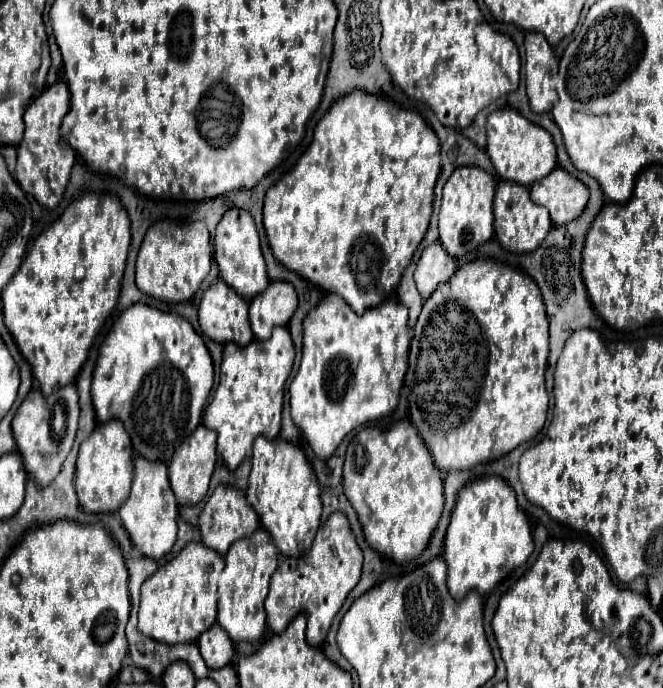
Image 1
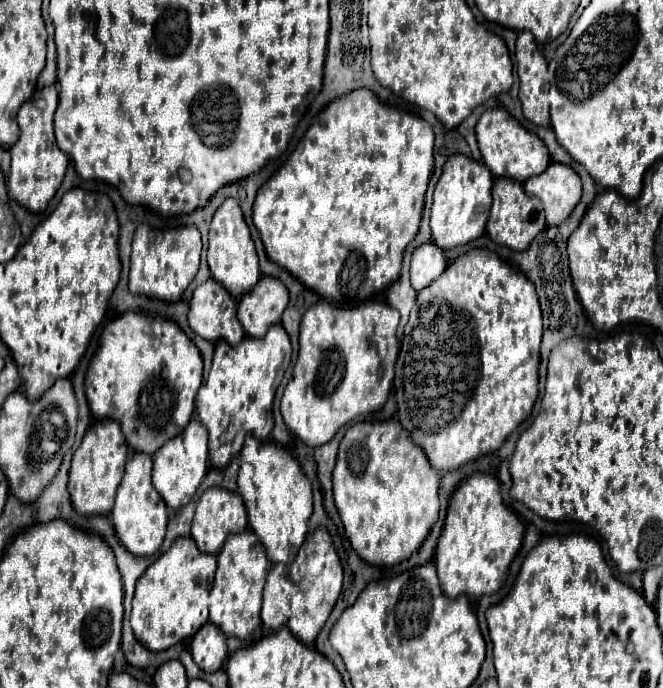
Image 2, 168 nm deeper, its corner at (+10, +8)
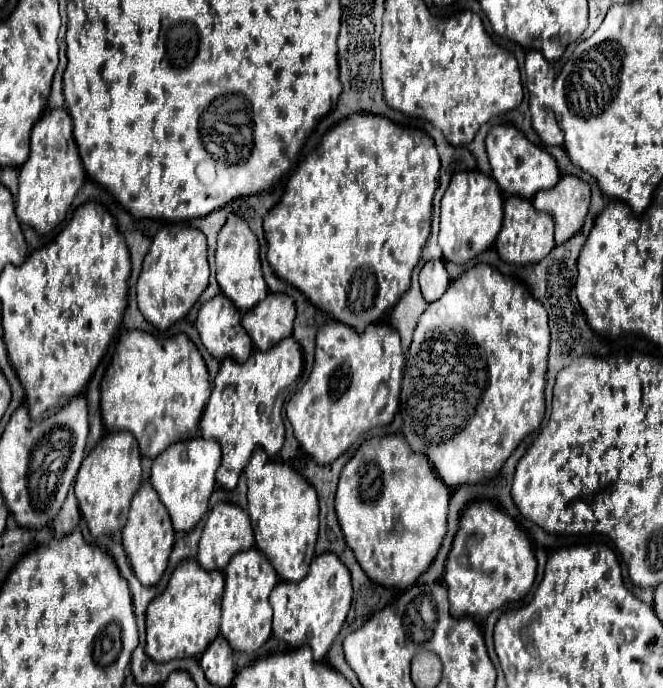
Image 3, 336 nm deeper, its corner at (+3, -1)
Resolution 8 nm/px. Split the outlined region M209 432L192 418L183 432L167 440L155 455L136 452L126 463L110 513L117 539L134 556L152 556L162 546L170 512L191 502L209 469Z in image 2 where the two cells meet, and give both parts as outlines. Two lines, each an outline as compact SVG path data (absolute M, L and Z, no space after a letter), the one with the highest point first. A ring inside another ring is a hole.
M192 418L183 432L167 440L153 455L152 483L169 512L173 513L191 502L209 469L209 432L199 420Z
M136 452L126 463L110 513L117 539L134 556L152 556L162 546L170 512L152 483L152 456Z

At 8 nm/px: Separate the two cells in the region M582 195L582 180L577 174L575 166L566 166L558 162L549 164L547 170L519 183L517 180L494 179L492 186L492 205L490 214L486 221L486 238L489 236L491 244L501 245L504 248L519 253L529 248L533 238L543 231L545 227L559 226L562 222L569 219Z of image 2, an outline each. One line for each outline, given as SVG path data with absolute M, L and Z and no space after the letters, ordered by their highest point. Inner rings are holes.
M552 162L545 172L527 179L523 187L529 196L534 196L543 203L546 227L559 226L568 220L582 195L582 180L575 166L566 166L558 162Z
M494 179L492 186L492 205L486 221L486 238L489 236L491 244L519 253L529 248L533 238L546 227L544 205L541 200L529 196L525 192L523 183L510 179Z

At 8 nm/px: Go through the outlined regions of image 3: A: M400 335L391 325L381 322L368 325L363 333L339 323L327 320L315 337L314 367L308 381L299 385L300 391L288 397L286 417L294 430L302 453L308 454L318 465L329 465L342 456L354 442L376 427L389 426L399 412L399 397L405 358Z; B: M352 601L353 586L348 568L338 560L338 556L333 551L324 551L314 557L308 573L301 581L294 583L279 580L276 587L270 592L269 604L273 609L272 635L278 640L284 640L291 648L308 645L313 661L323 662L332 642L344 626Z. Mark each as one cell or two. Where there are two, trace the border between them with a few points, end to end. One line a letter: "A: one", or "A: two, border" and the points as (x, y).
A: one
B: one

